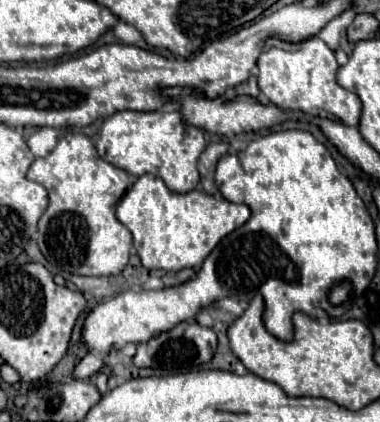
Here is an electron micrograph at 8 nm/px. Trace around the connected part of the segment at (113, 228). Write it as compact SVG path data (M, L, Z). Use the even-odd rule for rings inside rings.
M81 133L65 135L57 147L43 159L35 159L35 163L29 167L27 177L31 181L41 183L49 191L49 207L41 217L39 223L39 235L37 245L45 259L73 275L119 275L125 265L129 263L129 249L133 243L131 231L115 219L115 205L129 189L132 179L129 173L109 163L105 163L101 157L97 157L95 145Z

